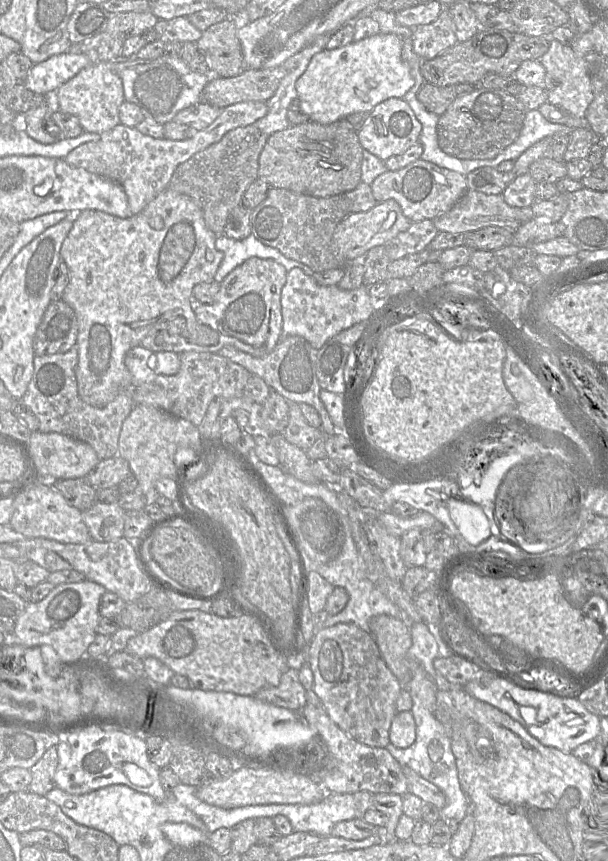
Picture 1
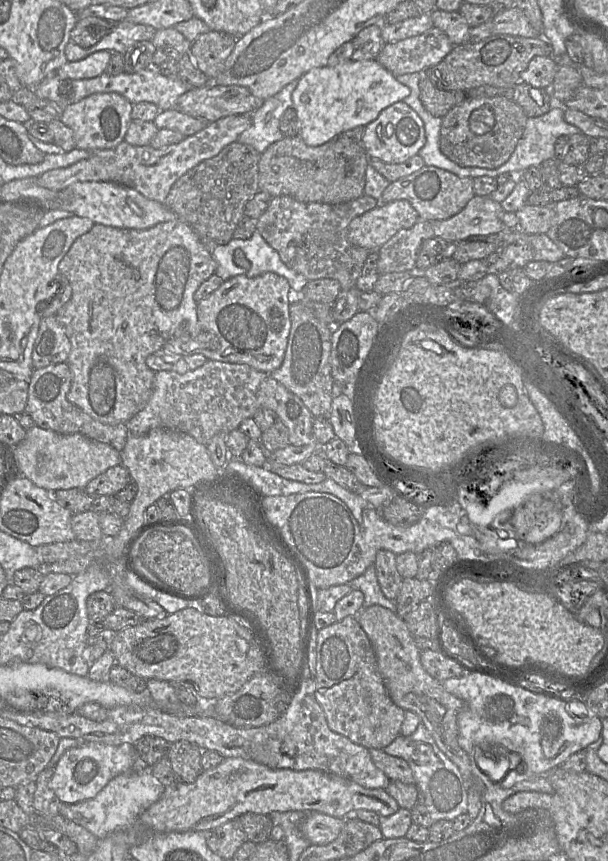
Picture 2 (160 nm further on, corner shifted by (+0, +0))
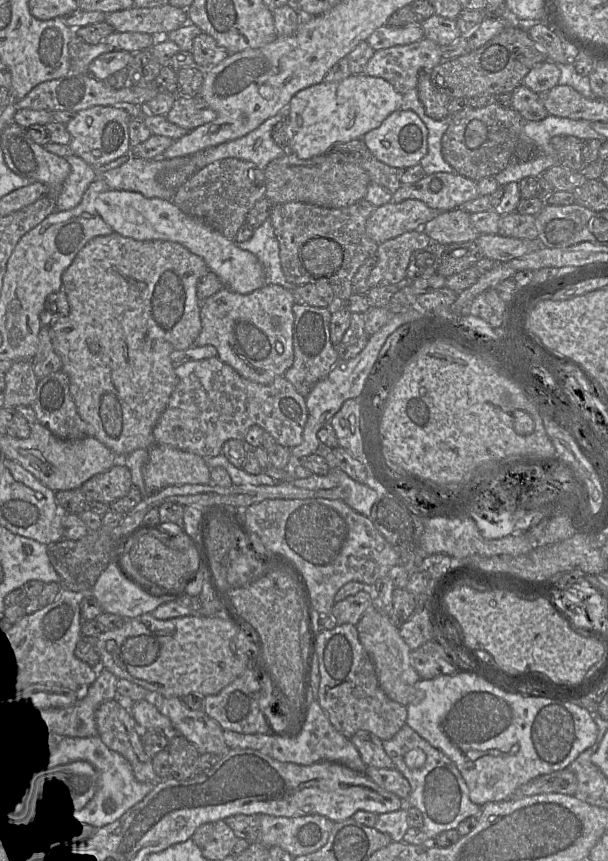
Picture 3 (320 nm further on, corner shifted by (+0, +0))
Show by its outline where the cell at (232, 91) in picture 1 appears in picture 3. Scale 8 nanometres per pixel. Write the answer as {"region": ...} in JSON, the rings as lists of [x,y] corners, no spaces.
{"region":[[[176,96],[175,102],[167,113],[166,118],[169,122],[189,132],[215,120],[216,113],[200,96]]]}

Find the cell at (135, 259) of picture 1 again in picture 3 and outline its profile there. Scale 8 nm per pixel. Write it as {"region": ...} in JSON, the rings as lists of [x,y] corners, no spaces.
{"region":[[[117,233],[91,239],[75,256],[70,266],[62,274],[61,290],[69,303],[69,314],[57,321],[45,333],[47,351],[57,363],[57,373],[62,378],[75,404],[80,418],[93,430],[93,437],[108,447],[118,459],[137,449],[149,450],[154,444],[153,429],[165,411],[170,397],[178,384],[178,377],[171,362],[170,354],[185,351],[194,346],[201,332],[200,305],[197,298],[197,284],[208,273],[204,260],[191,253],[179,243],[166,240],[137,241]]]}

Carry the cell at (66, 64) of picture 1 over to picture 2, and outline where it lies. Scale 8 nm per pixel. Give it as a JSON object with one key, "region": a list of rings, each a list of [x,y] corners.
{"region":[[[100,50],[82,60],[75,62],[67,61],[55,74],[65,79],[87,79],[97,77],[104,73],[111,59],[111,55],[112,52],[110,51]]]}

